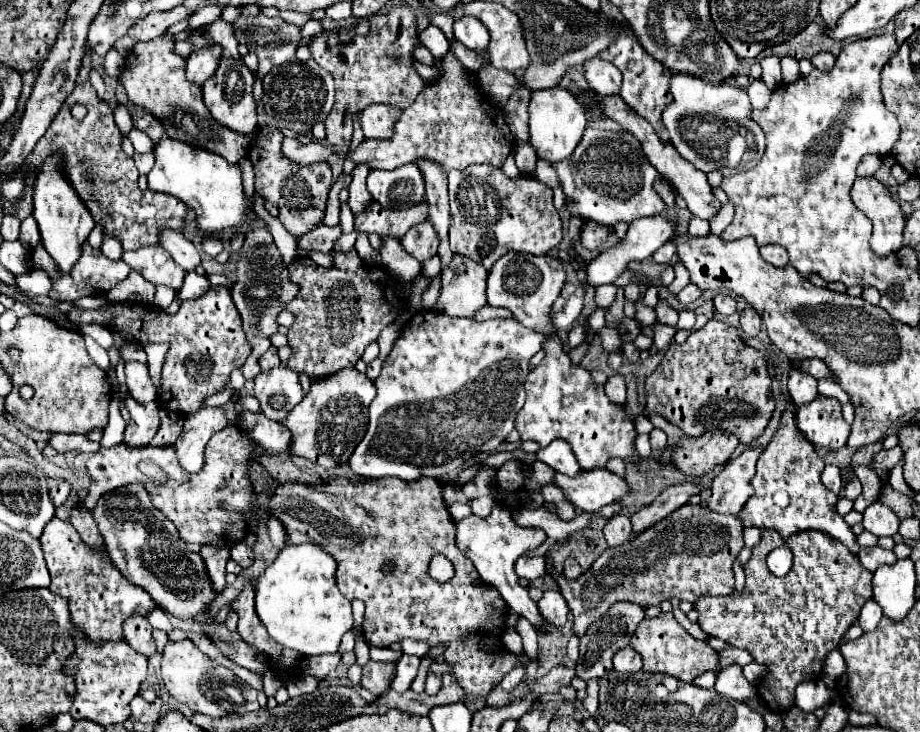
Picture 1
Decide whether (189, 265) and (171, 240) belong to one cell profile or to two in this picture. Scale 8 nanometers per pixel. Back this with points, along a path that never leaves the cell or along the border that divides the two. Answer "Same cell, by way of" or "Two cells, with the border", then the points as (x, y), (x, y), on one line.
Same cell, by way of (184, 260)

